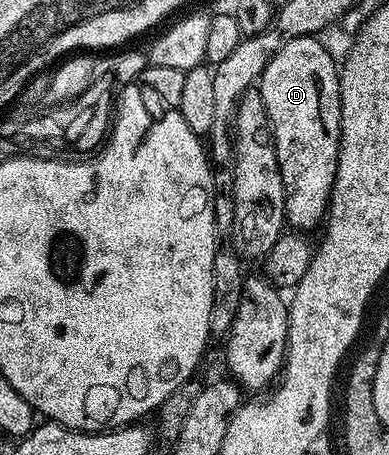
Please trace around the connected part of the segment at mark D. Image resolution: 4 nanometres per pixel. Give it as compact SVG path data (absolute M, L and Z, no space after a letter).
M317 35L294 36L270 57L256 85L264 110L268 114L270 135L282 181L286 187L286 224L294 230L310 230L323 223L330 207L330 191L336 178L338 141L342 138L342 87L338 81L339 65L330 52L318 41Z

